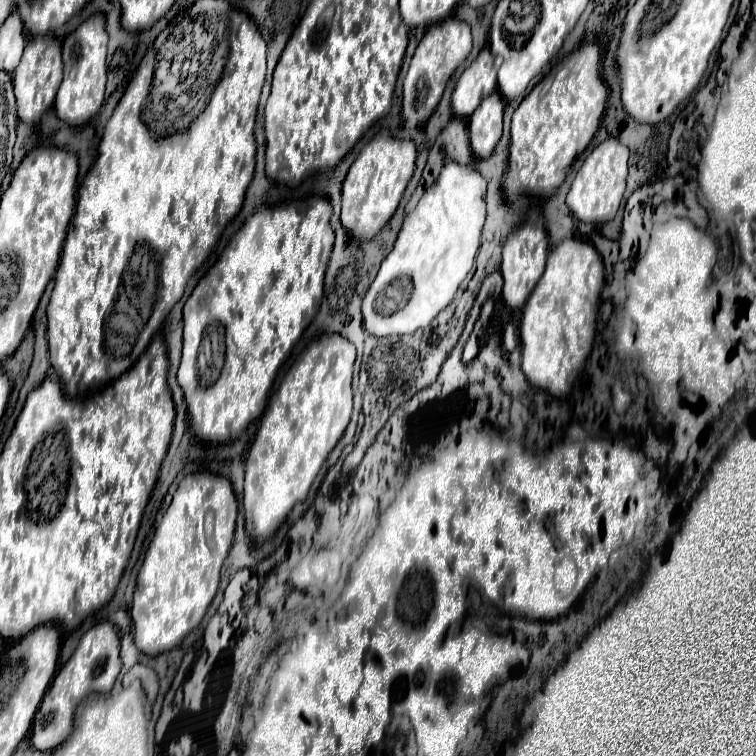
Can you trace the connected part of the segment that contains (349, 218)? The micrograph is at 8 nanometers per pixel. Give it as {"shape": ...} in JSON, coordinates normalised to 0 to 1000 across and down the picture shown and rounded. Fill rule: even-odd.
{"shape":[[[503,173],[484,189],[466,216],[452,247],[452,298],[476,316],[492,316],[521,284],[534,250],[550,226],[550,192],[542,184],[524,184]]]}

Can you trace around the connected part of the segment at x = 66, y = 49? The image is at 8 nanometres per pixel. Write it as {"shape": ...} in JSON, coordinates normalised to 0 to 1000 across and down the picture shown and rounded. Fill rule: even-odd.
{"shape":[[[124,17],[116,22],[95,46],[87,49],[82,57],[82,75],[85,75],[85,104],[79,110],[74,126],[74,149],[90,165],[111,165],[116,163],[132,144],[138,134],[140,118],[140,22],[135,17]]]}

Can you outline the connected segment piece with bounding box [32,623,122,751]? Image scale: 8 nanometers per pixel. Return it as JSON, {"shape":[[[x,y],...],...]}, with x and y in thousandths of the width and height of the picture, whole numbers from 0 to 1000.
{"shape":[[[132,824],[111,837],[95,869],[79,882],[71,896],[48,948],[42,956],[42,985],[50,993],[69,993],[90,975],[90,964],[95,964],[95,948],[101,943],[101,933],[116,922],[116,917],[143,917],[151,909],[153,896],[161,885],[159,869],[159,837],[148,824]]]}

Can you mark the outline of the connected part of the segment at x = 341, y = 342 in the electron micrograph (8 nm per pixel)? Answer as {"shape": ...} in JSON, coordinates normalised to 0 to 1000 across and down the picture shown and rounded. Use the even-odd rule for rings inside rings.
{"shape":[[[426,443],[415,448],[386,483],[386,488],[373,501],[368,517],[357,525],[357,533],[344,554],[336,586],[325,607],[325,634],[323,634],[323,676],[325,676],[325,702],[333,713],[349,716],[365,705],[376,692],[378,681],[389,665],[402,663],[413,636],[418,634],[423,618],[429,615],[437,597],[452,578],[463,546],[466,546],[466,483],[471,462],[452,443]]]}

